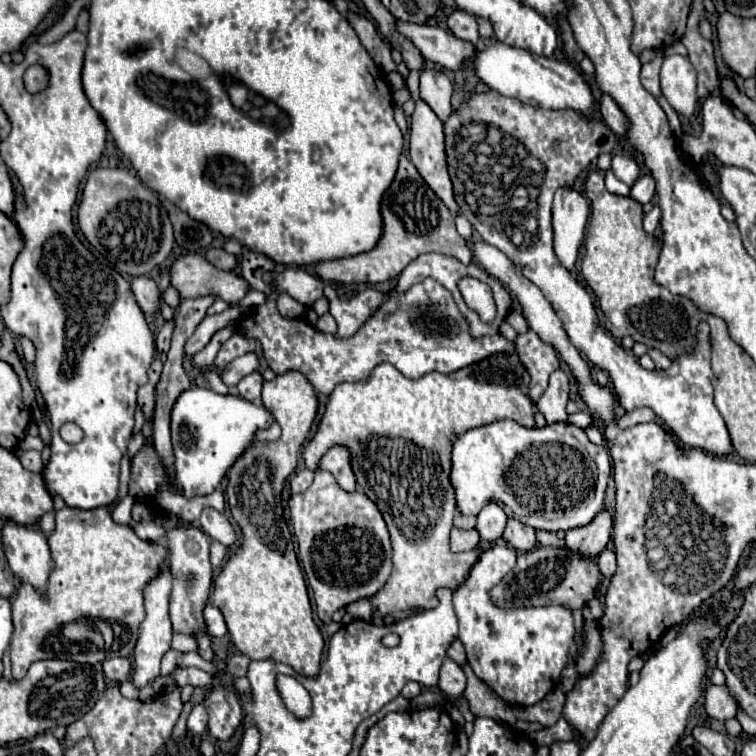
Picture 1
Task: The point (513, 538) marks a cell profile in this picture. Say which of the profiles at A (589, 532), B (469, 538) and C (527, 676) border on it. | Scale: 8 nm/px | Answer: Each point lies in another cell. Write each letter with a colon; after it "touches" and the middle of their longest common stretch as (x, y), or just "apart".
A: touches (536, 538)
B: apart
C: touches (509, 545)

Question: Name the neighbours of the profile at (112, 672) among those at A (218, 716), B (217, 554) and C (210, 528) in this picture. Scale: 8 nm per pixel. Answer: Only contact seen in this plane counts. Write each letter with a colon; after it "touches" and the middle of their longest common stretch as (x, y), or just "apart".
A: apart
B: apart
C: apart

